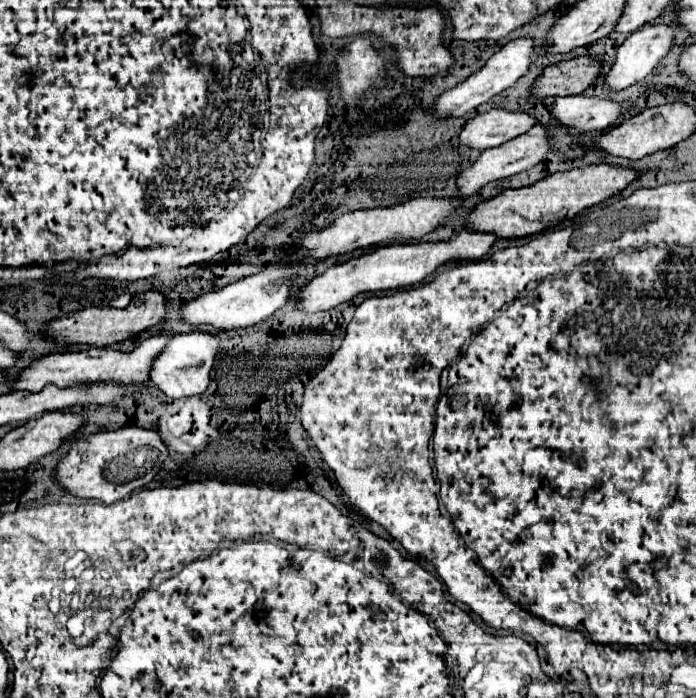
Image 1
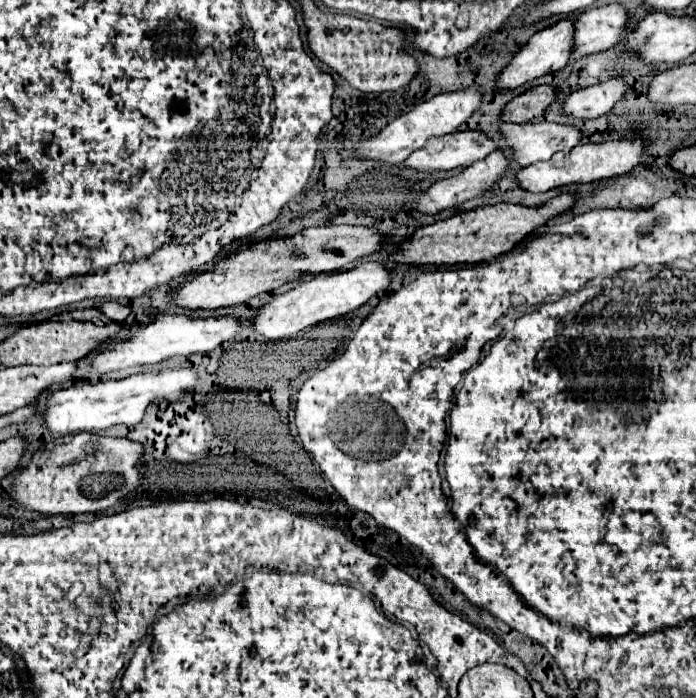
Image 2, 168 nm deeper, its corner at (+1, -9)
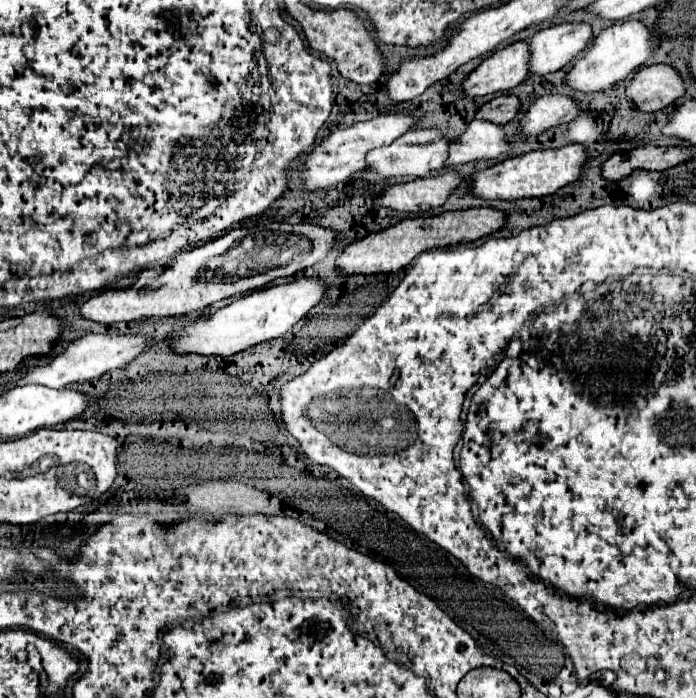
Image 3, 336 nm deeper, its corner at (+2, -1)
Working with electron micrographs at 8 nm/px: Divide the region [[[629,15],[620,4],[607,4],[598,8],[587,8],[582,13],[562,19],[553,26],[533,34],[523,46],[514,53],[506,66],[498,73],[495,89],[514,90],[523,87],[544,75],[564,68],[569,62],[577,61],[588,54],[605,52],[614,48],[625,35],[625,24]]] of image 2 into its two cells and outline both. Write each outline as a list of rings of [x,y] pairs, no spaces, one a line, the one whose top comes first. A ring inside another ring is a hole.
[[[620,4],[587,8],[582,13],[577,13],[569,62],[614,48],[625,35],[628,18],[627,10]]]
[[[575,15],[570,18],[562,19],[553,26],[546,27],[533,34],[523,46],[514,53],[506,66],[502,67],[498,73],[498,80],[495,83],[495,89],[514,90],[523,87],[526,83],[534,81],[544,75],[556,72],[564,68],[569,63],[571,54],[571,39],[574,34]]]

